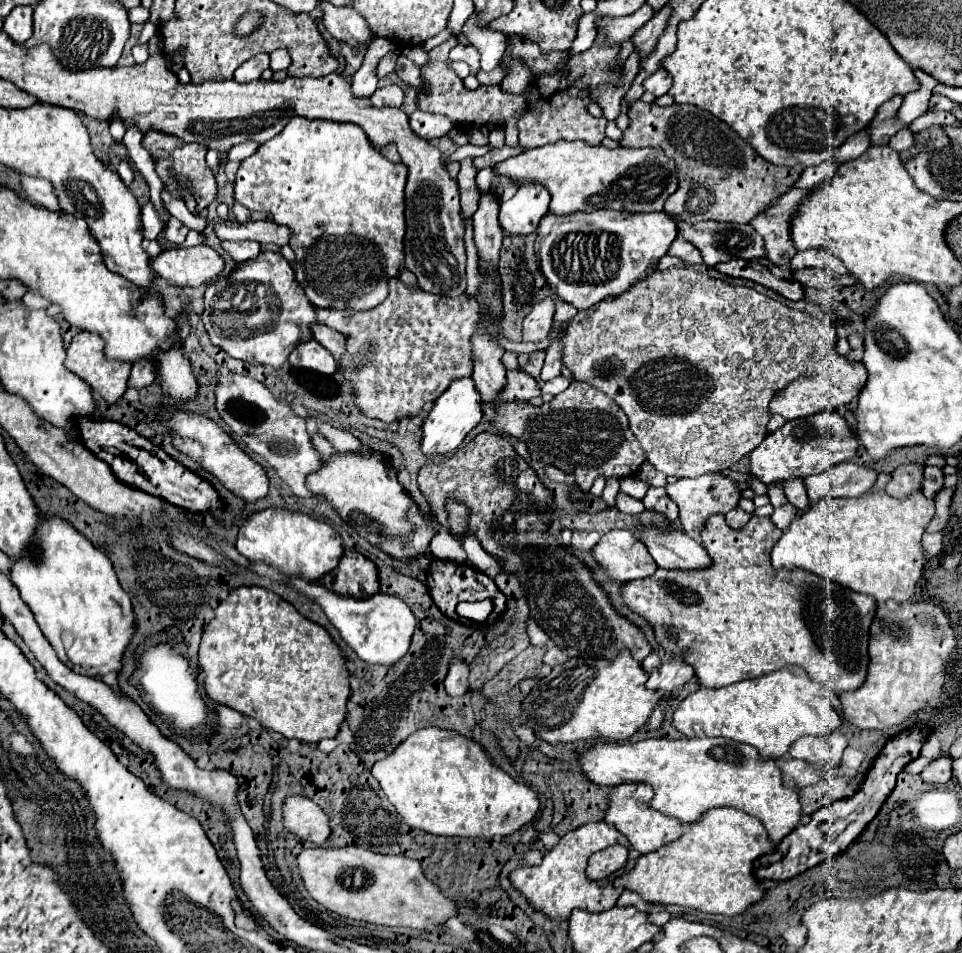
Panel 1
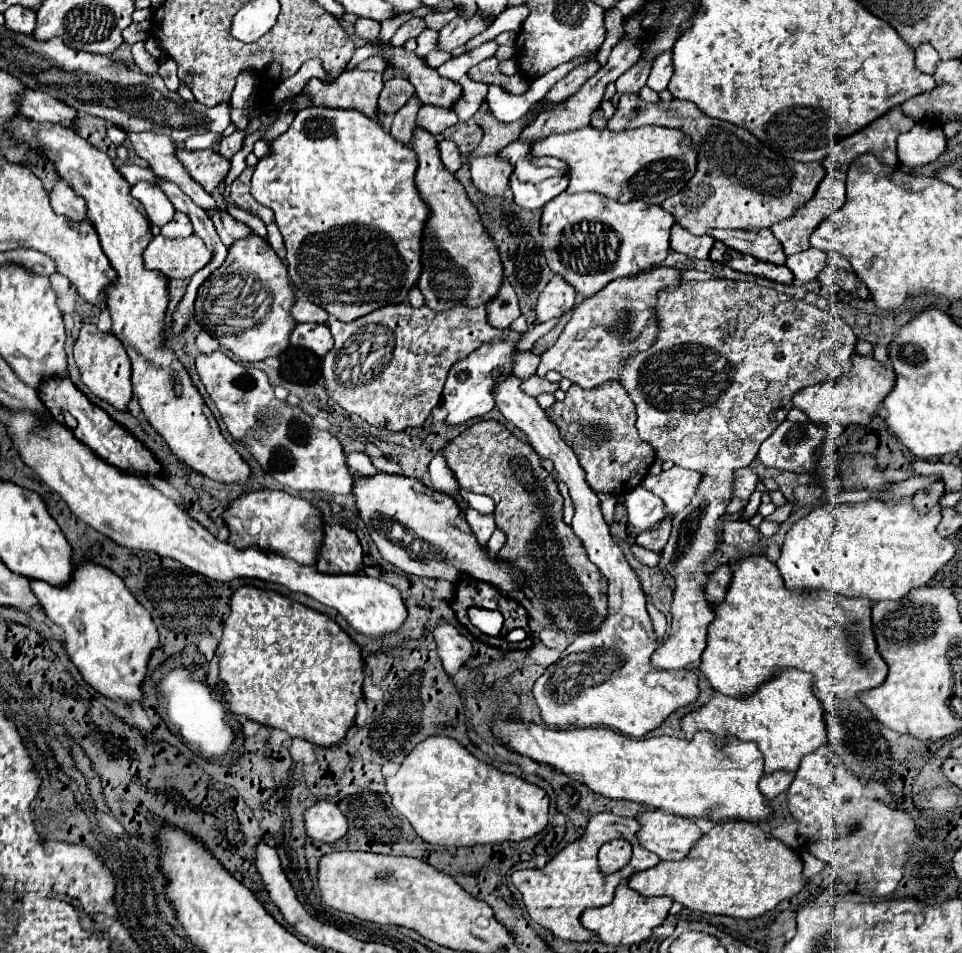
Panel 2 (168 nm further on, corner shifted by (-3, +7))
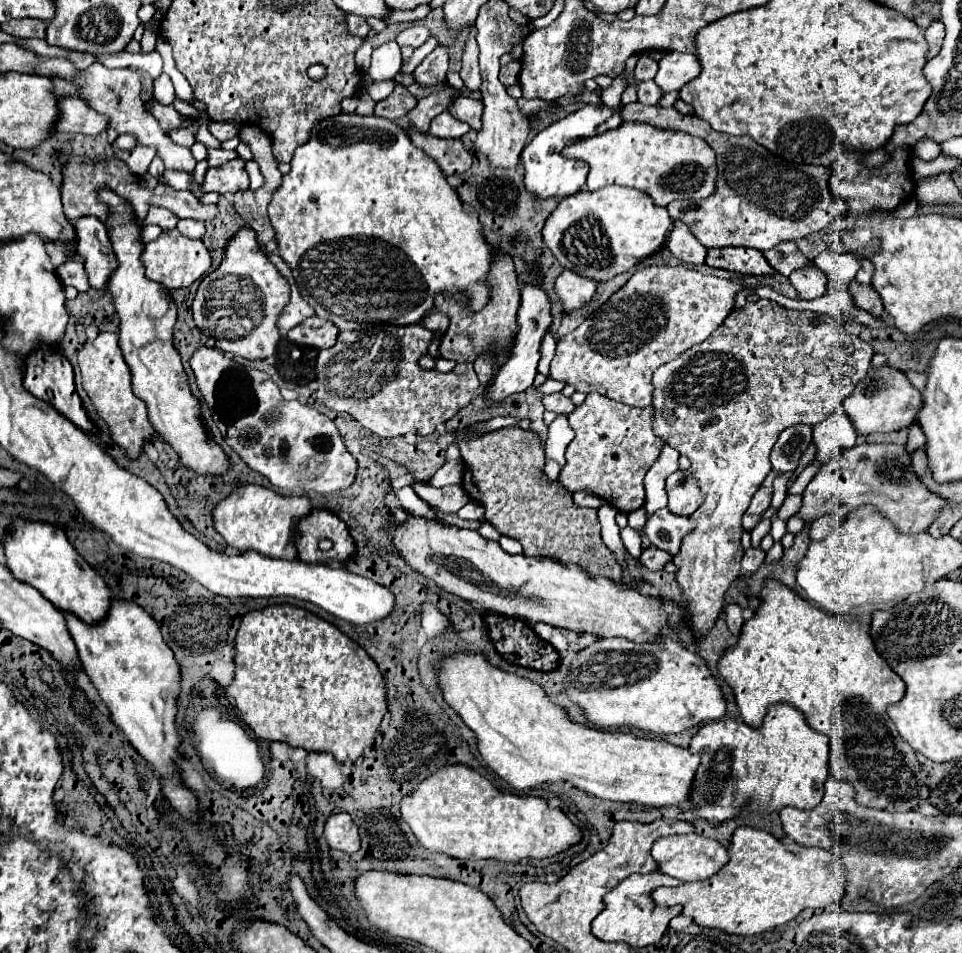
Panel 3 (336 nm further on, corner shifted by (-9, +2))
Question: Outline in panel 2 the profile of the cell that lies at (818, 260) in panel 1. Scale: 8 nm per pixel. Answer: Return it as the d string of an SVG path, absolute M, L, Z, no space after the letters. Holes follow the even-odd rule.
M807 249L803 253L795 253L787 257L787 267L793 271L797 283L807 283L817 277L817 273L825 267L827 253L821 249Z

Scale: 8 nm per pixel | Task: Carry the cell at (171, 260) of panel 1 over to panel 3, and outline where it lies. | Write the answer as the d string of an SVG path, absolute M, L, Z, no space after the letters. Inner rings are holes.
M173 228L173 230L163 230L157 240L145 244L141 262L145 266L145 276L149 280L159 282L167 290L177 290L177 288L187 288L197 278L201 278L201 274L205 274L211 266L211 256L201 240L185 238L185 236L181 236L181 232L177 228Z

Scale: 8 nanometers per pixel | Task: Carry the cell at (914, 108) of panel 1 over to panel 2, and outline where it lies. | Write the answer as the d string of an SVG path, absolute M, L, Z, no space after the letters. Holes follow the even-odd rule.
M923 43L923 45L919 45L919 47L915 49L915 53L917 53L917 59L915 59L917 69L923 71L923 73L931 73L931 75L933 75L933 73L935 73L935 65L939 63L937 51L931 49L931 45Z

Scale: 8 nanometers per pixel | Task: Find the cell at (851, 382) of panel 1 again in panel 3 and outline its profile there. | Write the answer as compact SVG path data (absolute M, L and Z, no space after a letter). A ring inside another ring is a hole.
M891 366L871 368L867 378L861 380L853 394L845 400L845 410L859 434L867 436L875 432L895 432L909 428L915 422L917 410L921 410L921 392L913 388L901 370Z

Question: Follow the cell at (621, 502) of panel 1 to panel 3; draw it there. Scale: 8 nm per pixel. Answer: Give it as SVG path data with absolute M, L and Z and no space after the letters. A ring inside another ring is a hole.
M661 508L645 522L645 534L655 548L675 556L681 548L681 538L685 538L685 534L693 530L693 526L693 520L669 514L667 508Z

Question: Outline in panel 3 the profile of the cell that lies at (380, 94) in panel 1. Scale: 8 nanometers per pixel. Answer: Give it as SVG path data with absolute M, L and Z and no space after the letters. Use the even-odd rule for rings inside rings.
M395 86L389 98L381 100L375 104L375 116L389 118L389 120L399 120L403 118L409 110L417 106L417 98L407 92L405 86Z

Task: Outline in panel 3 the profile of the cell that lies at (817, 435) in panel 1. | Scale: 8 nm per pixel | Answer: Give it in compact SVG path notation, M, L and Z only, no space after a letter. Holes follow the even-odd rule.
M797 424L779 434L779 440L773 446L771 452L771 464L777 474L795 470L799 458L807 450L811 442L811 426Z

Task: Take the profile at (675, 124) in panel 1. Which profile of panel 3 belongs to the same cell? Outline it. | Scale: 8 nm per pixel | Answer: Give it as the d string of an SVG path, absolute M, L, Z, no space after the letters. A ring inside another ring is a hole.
M641 102L627 104L623 108L623 120L625 122L647 122L659 128L669 128L669 130L681 130L691 136L703 138L717 154L717 166L719 166L719 176L717 176L717 192L709 196L707 200L696 203L692 200L674 200L667 206L669 214L673 220L681 220L683 224L689 226L689 230L695 234L697 240L703 242L707 248L723 248L723 246L743 246L743 248L755 248L755 250L771 250L773 246L787 242L787 240L799 240L809 234L815 234L823 228L827 228L833 220L839 220L845 216L845 202L841 198L833 198L833 190L829 190L829 170L825 166L807 166L807 164L797 164L793 166L791 162L777 158L763 146L759 146L753 138L749 136L731 136L731 134L721 134L709 126L709 122L701 120L699 116L683 116L675 108L661 108L661 106L645 106Z

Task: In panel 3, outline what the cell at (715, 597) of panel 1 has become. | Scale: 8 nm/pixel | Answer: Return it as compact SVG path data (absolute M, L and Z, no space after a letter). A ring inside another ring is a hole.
M769 580L759 610L743 624L735 648L727 650L719 660L719 674L733 688L741 720L751 728L761 726L771 704L793 704L793 708L801 710L807 724L829 738L829 770L837 780L855 786L859 804L889 812L909 812L929 798L927 772L887 716L887 708L905 696L905 682L877 654L869 628L857 620L845 622L843 617L825 614L809 606L785 584Z

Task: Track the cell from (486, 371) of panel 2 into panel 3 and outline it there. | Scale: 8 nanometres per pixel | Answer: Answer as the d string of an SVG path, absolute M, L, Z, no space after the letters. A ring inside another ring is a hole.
M533 284L521 286L521 306L519 306L517 322L519 322L519 332L517 332L515 344L511 348L511 358L501 366L501 370L495 372L491 384L487 386L487 398L491 402L501 402L507 396L511 396L515 392L523 392L533 384L537 364L539 364L539 358L541 358L539 348L541 348L541 342L543 342L543 336L547 334L547 330L553 322L551 300L545 294L545 290L541 290L541 286L533 286Z

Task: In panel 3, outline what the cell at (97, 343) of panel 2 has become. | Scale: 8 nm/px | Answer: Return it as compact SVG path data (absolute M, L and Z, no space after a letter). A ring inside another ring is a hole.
M101 332L95 340L85 342L83 350L79 352L79 366L81 366L81 380L87 396L91 398L97 414L107 422L111 440L115 446L123 448L129 460L139 458L143 452L143 444L155 436L151 428L147 428L147 406L131 392L131 372L123 360L121 348L117 344L117 336L111 332Z

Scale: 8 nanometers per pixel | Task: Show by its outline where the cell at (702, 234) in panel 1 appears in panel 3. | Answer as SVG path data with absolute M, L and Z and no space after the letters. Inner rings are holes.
M781 242L781 244L777 244L773 250L765 252L765 258L783 276L789 276L795 270L807 268L809 264L813 264L807 256L803 256L799 252L795 242Z

